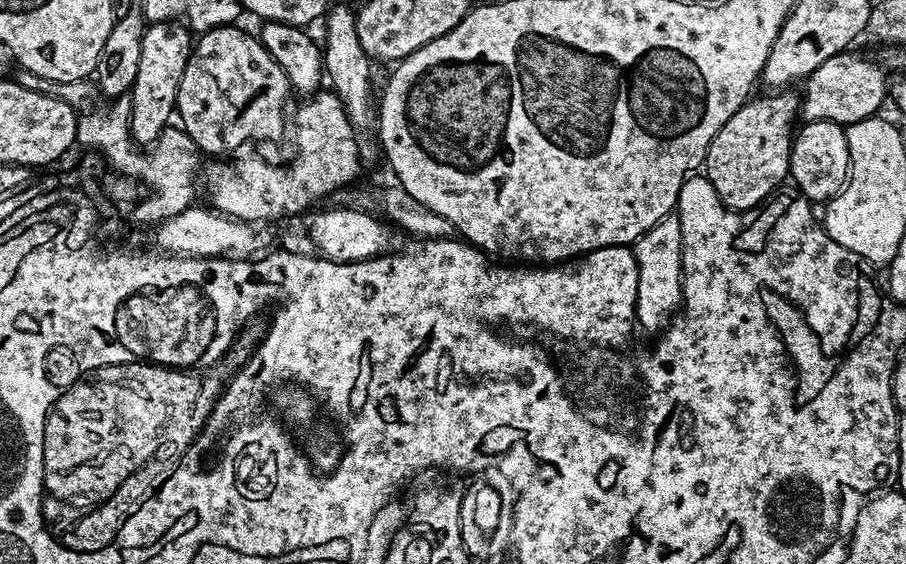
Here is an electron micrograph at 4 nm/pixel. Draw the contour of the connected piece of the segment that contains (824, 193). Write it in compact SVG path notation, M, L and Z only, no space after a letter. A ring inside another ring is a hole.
M811 120L801 126L793 137L789 177L806 200L827 202L843 191L851 173L845 127L829 120Z

